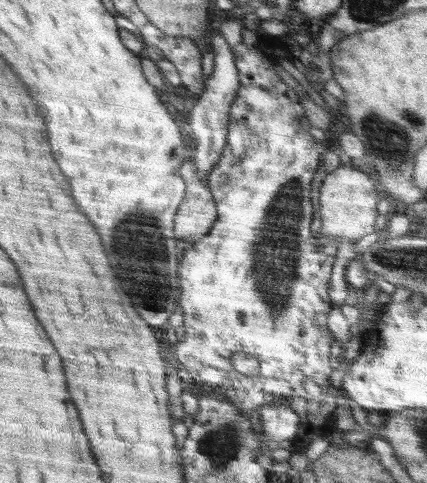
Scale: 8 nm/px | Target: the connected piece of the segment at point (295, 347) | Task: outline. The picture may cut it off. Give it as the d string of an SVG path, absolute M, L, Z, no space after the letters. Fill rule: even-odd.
M270 34L261 35L259 41L253 45L246 45L239 43L234 47L234 56L236 57L236 66L239 70L240 87L237 91L236 97L231 104L229 110L229 132L227 132L227 144L221 150L218 161L214 163L213 168L209 170L209 178L207 184L209 189L212 190L213 200L215 200L215 207L217 210L217 219L213 222L211 229L201 238L197 238L195 243L191 242L187 247L183 259L178 266L179 283L181 286L181 295L179 299L179 306L183 310L183 326L185 326L185 339L176 344L177 359L183 364L183 367L193 377L196 384L196 393L205 394L206 392L217 392L223 394L225 399L229 400L233 406L237 406L237 410L246 413L249 409L261 409L261 406L267 404L279 404L283 400L289 402L289 406L295 410L295 415L299 416L299 431L296 437L291 440L296 451L305 451L310 443L316 437L326 436L335 431L333 423L333 404L334 396L329 393L327 387L331 385L329 375L331 375L333 368L330 366L331 343L334 337L329 328L327 328L327 317L331 311L332 303L330 302L329 291L329 278L332 277L332 265L336 261L337 249L335 242L326 242L325 244L317 243L316 238L311 234L311 223L317 218L311 203L311 183L313 177L317 173L317 169L322 166L322 155L327 147L324 143L319 143L311 133L311 124L305 116L305 110L301 105L301 97L293 87L289 87L283 83L279 74L277 74L277 65L281 64L279 53L286 55L289 60L293 60L290 56L288 49L281 41L282 37L271 36ZM233 352L247 352L250 356L256 357L260 365L260 371L257 376L245 376L239 371L235 371L231 363L231 354ZM310 379L313 383L317 383L321 387L321 395L315 397L305 392L303 381Z

